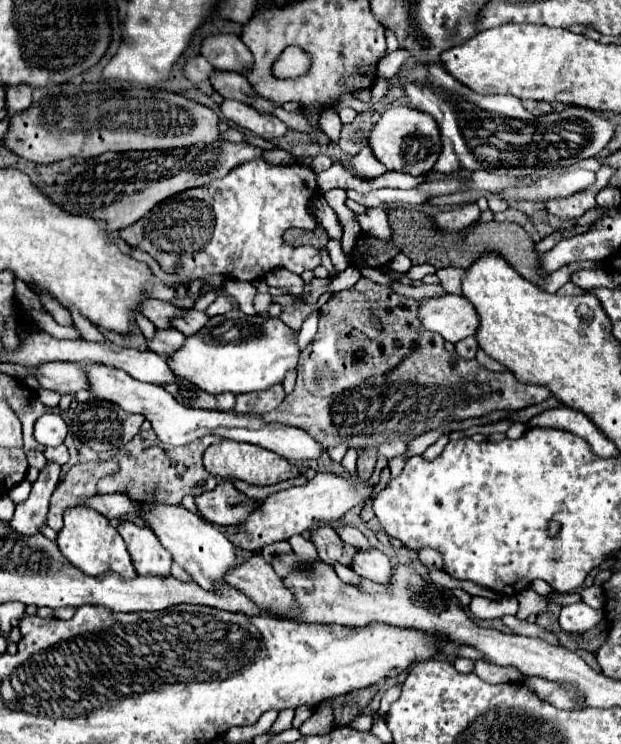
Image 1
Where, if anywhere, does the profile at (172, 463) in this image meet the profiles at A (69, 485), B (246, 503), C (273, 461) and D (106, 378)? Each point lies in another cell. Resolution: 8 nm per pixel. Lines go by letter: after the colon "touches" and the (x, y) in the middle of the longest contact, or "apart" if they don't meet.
A: touches (109, 474)
B: touches (208, 490)
C: touches (203, 464)
D: touches (186, 443)

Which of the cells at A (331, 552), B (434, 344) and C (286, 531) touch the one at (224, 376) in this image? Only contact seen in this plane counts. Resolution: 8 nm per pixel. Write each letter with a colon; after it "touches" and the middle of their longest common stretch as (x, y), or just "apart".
A: apart
B: touches (298, 359)
C: apart

